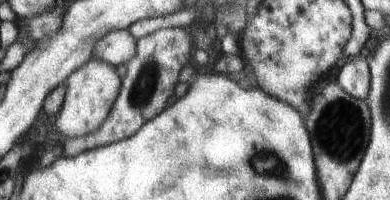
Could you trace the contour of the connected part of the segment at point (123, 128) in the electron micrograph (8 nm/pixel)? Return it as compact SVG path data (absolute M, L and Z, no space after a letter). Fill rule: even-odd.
M160 28L138 41L138 55L127 64L128 72L124 76L124 92L119 92L116 108L108 116L108 124L100 132L82 138L70 138L64 144L64 156L79 156L82 152L104 147L122 140L127 140L141 131L146 124L159 116L168 104L168 98L174 94L178 72L192 56L192 40L180 28Z

